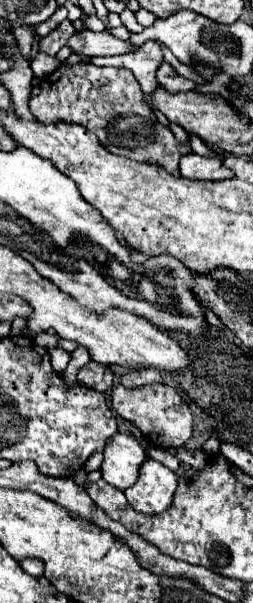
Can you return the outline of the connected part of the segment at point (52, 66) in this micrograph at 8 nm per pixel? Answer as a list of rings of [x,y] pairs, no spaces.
[[[40,50],[36,52],[36,56],[34,56],[32,62],[30,62],[30,68],[32,68],[34,76],[38,76],[38,78],[48,76],[48,74],[54,72],[58,66],[60,66],[60,62],[58,62],[56,56],[48,56],[48,54],[40,52]]]

